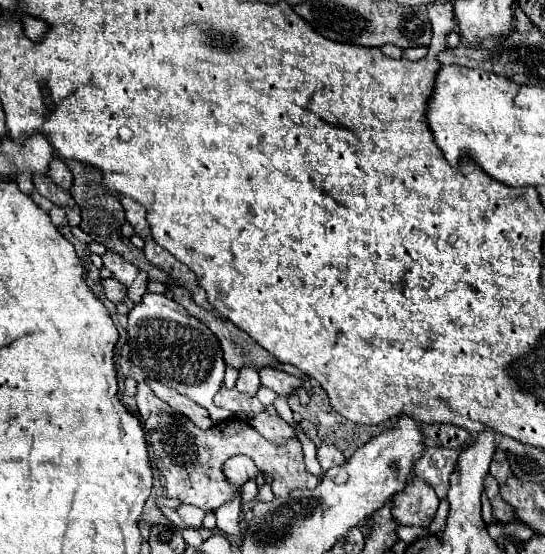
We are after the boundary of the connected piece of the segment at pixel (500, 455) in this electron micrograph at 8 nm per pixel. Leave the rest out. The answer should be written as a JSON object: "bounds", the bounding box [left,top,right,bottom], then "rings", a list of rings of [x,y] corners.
{"bounds":[489,450,511,486],"rings":[[[495,450],[493,460],[491,460],[491,470],[489,470],[489,474],[499,482],[499,486],[503,486],[503,482],[507,482],[507,478],[511,476],[511,468],[509,468],[505,450]]]}

